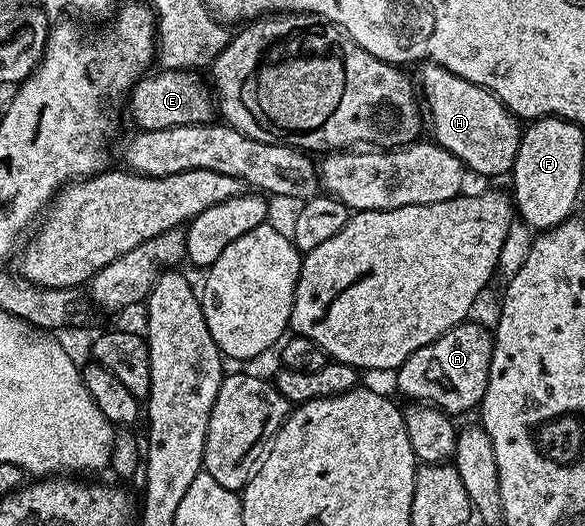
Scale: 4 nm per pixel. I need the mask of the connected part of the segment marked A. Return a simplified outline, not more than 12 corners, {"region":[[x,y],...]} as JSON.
{"region":[[463,323],[396,371],[410,403],[477,410],[494,334]]}

